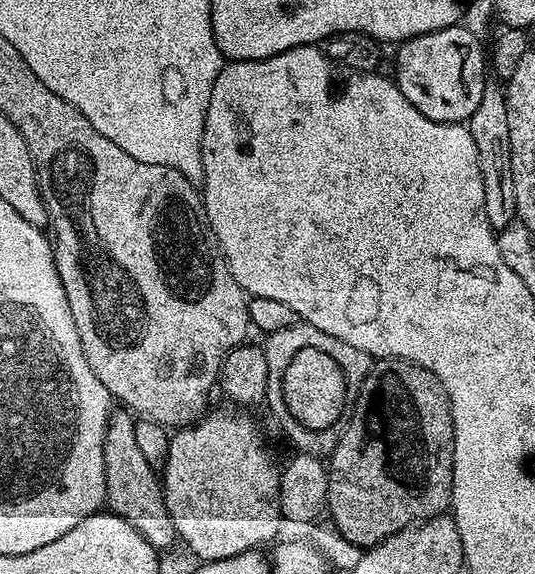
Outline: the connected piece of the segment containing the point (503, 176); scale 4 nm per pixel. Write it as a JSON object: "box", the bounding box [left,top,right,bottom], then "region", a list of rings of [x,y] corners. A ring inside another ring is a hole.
{"box":[468,92,518,232],"region":[[[488,92],[488,96],[482,96],[480,104],[476,104],[476,112],[472,112],[472,116],[468,119],[468,125],[472,132],[472,140],[476,140],[476,152],[480,156],[480,176],[484,180],[484,212],[488,216],[488,224],[497,232],[511,226],[516,221],[518,212],[516,188],[512,188],[512,156],[508,140],[508,104],[506,98],[498,98],[496,92]]]}

